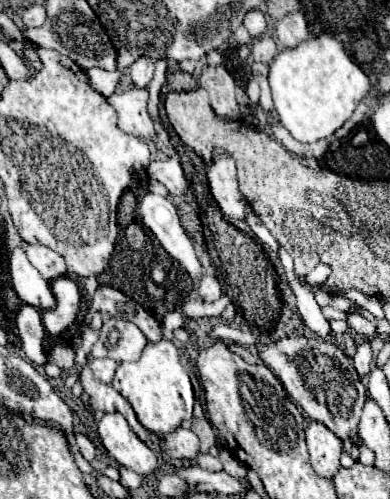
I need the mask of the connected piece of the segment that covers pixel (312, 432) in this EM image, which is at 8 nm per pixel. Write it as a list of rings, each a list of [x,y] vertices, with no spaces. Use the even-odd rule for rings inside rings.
[[[311,420],[307,428],[307,446],[315,472],[319,476],[333,478],[341,468],[339,456],[343,450],[343,442],[325,424]]]

